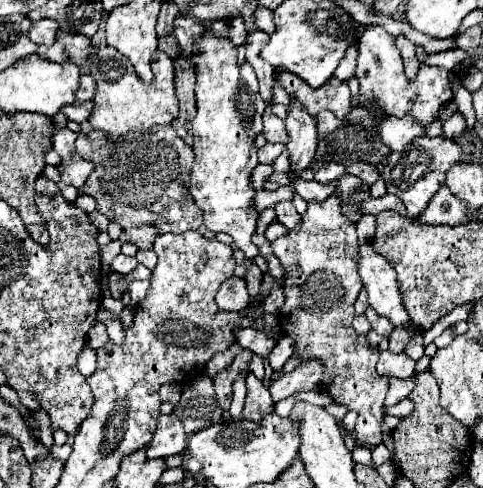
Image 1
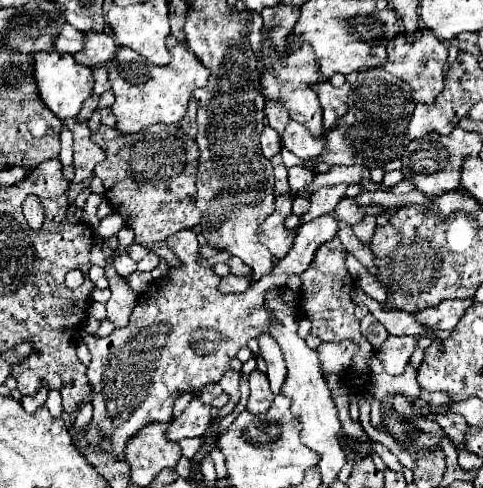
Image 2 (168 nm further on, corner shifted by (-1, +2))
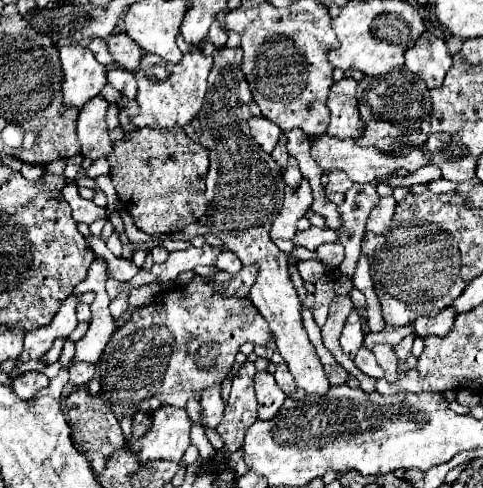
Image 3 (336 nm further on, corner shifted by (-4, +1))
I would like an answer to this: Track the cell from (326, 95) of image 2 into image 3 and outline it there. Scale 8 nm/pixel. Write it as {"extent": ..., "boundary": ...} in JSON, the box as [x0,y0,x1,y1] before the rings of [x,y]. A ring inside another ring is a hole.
{"extent":[328,78,362,140],"boundary":[[[342,78],[336,82],[328,96],[330,108],[330,126],[328,134],[340,140],[346,138],[360,138],[362,136],[362,118],[358,114],[358,100],[356,100],[356,86],[354,78]]]}

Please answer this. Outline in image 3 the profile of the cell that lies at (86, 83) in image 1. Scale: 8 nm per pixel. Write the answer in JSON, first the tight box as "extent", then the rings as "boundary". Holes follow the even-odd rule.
{"extent":[108,68,136,98],"boundary":[[[110,68],[108,70],[108,84],[112,84],[116,90],[124,92],[126,98],[136,98],[136,84],[134,84],[134,74],[124,70],[124,68]]]}

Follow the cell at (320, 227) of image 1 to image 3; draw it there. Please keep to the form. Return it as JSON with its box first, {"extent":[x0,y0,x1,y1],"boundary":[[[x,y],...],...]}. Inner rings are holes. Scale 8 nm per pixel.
{"extent":[326,170,354,194],"boundary":[[[332,170],[332,172],[328,172],[328,184],[326,184],[326,192],[328,194],[332,194],[332,192],[340,192],[340,194],[344,194],[354,182],[346,176],[346,174],[342,174],[340,170]]]}

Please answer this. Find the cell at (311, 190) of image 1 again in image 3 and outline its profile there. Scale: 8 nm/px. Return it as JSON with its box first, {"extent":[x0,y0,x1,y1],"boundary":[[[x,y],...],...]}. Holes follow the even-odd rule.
{"extent":[282,158,302,188],"boundary":[[[288,158],[288,164],[282,168],[282,176],[284,176],[286,184],[290,184],[290,186],[294,186],[294,188],[300,184],[302,174],[300,174],[298,162],[294,162],[294,158]]]}

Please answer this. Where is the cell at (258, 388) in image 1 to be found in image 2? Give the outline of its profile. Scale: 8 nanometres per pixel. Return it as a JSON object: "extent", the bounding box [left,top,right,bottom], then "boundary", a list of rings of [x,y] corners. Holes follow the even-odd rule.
{"extent":[247,371,273,415],"boundary":[[[253,371],[249,375],[249,387],[251,387],[251,395],[249,395],[249,403],[247,403],[247,411],[253,415],[259,413],[267,413],[267,409],[273,403],[273,393],[267,385],[267,377],[261,371]]]}

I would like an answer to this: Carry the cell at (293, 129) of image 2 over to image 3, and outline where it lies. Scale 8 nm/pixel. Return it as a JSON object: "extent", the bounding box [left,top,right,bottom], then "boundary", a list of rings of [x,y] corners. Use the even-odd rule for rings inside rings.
{"extent":[312,134,428,182],"boundary":[[[328,134],[316,136],[312,140],[312,158],[326,172],[336,170],[336,168],[342,170],[342,172],[346,172],[352,182],[372,182],[374,178],[396,174],[396,170],[400,170],[400,168],[406,168],[409,173],[412,173],[428,164],[428,160],[426,160],[426,148],[424,146],[416,146],[406,156],[390,156],[390,154],[382,154],[380,150],[374,150],[374,148],[362,148],[362,146],[358,146],[350,138],[348,140],[338,140],[338,138],[328,136]]]}

